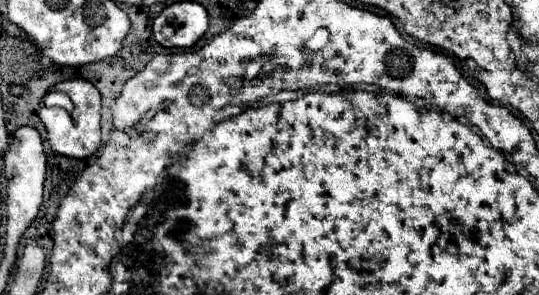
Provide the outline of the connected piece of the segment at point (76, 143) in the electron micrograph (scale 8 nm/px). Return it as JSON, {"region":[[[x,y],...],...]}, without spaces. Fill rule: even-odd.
{"region":[[[72,79],[72,81],[64,81],[54,85],[50,91],[60,91],[66,93],[72,103],[74,103],[74,111],[70,113],[72,117],[72,127],[66,131],[54,131],[50,137],[50,147],[54,153],[60,153],[64,157],[74,157],[74,159],[84,159],[90,157],[98,151],[100,145],[100,113],[102,113],[102,99],[100,99],[100,91],[84,79]]]}

